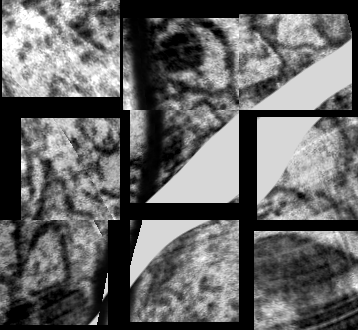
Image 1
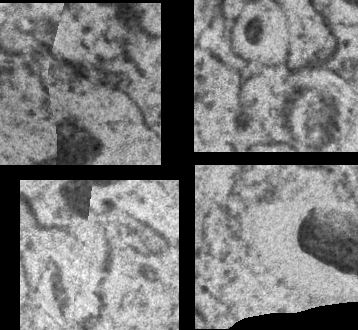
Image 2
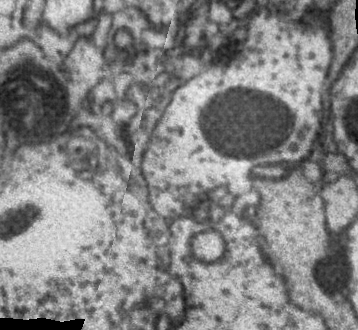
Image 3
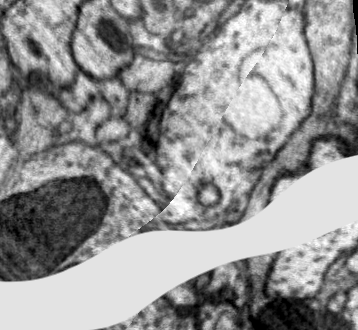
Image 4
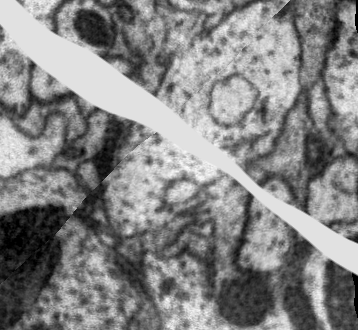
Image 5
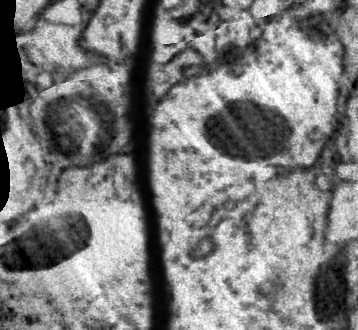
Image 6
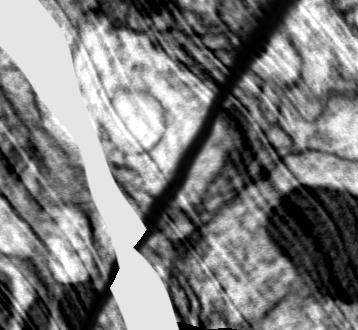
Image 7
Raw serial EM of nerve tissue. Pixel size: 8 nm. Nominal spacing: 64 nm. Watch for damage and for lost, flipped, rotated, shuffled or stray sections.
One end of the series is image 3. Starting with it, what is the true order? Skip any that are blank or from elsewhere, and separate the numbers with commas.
3, 6, 2, 1, 5, 7, 4

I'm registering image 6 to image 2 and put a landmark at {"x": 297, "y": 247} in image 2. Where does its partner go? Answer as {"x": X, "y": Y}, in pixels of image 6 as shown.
{"x": 96, "y": 244}

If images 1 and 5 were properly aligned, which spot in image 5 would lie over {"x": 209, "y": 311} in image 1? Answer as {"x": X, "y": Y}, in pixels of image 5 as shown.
{"x": 84, "y": 324}

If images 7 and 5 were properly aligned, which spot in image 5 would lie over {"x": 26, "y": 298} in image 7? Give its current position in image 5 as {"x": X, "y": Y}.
{"x": 312, "y": 287}

